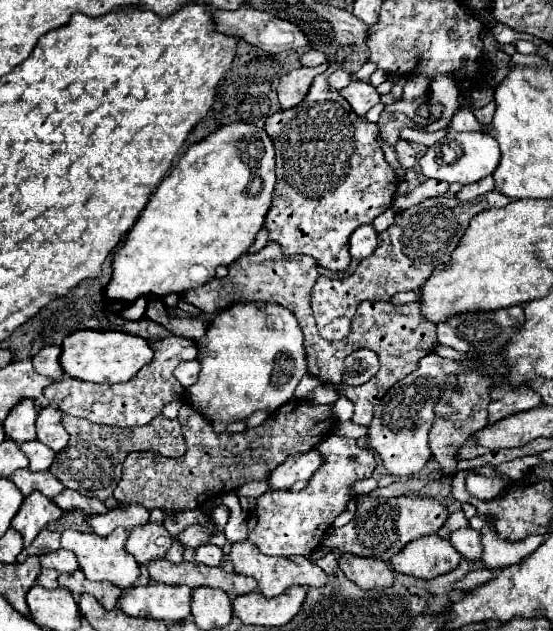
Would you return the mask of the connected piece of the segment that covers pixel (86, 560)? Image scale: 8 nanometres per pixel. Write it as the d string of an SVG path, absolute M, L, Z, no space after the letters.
M123 528L111 532L109 536L101 538L97 534L83 534L83 532L75 532L75 530L65 530L61 534L61 548L75 552L77 562L83 570L83 574L89 580L99 580L99 582L111 582L121 590L127 590L135 584L135 580L139 578L139 564L135 562L135 558L131 558L131 554L125 552L125 542L127 542L127 532Z

